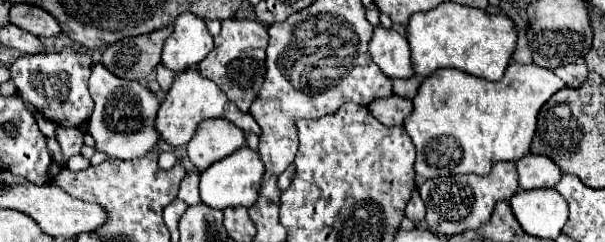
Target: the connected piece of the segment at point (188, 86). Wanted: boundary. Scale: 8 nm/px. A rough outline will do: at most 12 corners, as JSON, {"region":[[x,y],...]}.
{"region":[[195,69],[179,73],[155,127],[173,147],[191,141],[201,121],[231,121],[261,135],[251,115]]}

